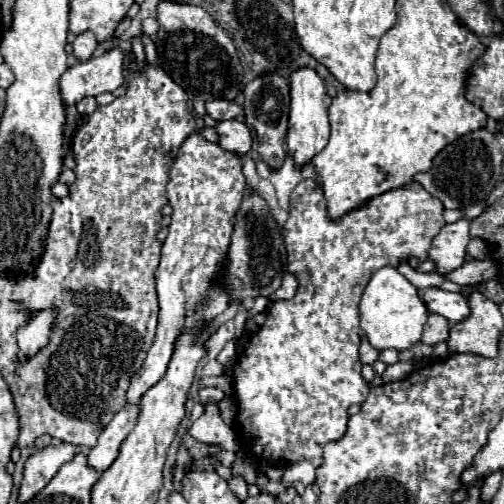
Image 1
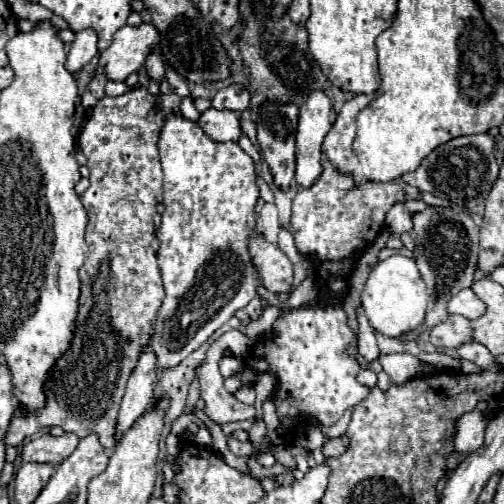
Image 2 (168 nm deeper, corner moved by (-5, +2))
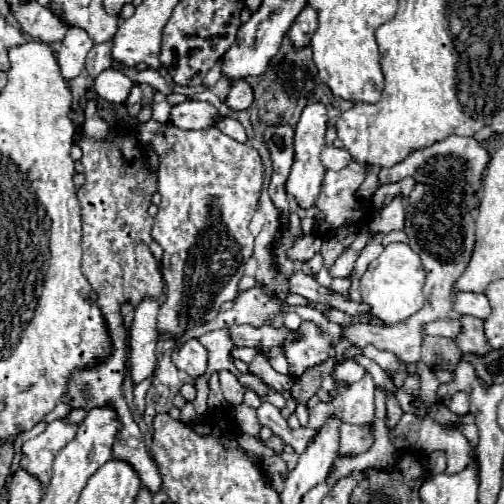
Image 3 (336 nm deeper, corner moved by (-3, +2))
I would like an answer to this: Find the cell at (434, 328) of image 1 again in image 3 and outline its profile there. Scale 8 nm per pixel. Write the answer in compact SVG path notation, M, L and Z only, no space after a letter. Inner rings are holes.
M462 315L460 317L460 333L454 337L454 343L462 353L476 353L476 355L486 355L490 351L486 335L484 335L484 321L476 317Z

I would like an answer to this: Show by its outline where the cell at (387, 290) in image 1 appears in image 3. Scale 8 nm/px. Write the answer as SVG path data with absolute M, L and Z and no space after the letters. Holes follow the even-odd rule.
M390 243L378 259L374 259L366 273L360 279L360 295L366 305L370 305L372 317L376 317L382 325L396 325L414 313L418 313L424 305L424 269L420 257L406 243Z

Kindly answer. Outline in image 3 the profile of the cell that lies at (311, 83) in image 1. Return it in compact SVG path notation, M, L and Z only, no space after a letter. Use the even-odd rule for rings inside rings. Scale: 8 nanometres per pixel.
M310 103L304 107L302 115L300 115L300 121L296 125L296 137L294 137L294 165L292 165L292 171L288 175L288 181L286 181L286 191L290 195L294 195L300 203L302 209L308 209L314 205L318 193L320 193L320 185L322 185L322 179L324 179L324 165L320 163L320 151L324 149L324 131L326 131L326 123L328 123L328 117L326 117L326 107L322 103Z

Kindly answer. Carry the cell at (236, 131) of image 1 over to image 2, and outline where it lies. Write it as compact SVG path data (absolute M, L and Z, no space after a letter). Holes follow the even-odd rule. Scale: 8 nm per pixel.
M208 107L206 111L200 113L198 125L214 141L238 141L238 137L242 135L238 115L234 115L234 111L228 109L218 111L214 107Z

